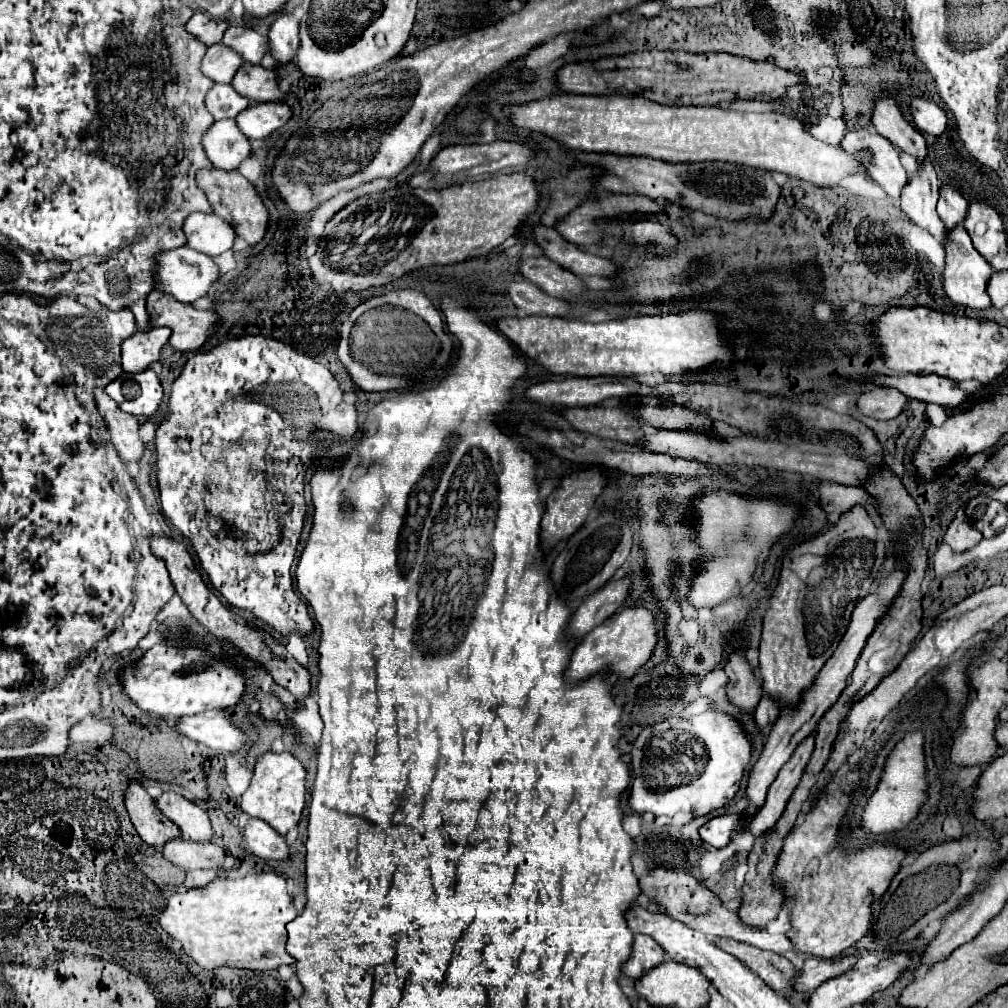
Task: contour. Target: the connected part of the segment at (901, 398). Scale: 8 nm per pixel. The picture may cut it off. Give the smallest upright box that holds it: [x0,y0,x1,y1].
[857,389,905,421]

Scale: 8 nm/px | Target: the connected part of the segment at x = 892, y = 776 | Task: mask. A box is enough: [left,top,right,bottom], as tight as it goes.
[863,733,925,835]

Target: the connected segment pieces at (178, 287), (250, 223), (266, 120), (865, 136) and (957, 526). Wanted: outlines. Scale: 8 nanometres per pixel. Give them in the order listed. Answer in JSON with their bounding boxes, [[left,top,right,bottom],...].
[[157,247,221,303],[197,169,269,245],[237,103,293,139],[843,129,907,199],[943,509,983,553]]

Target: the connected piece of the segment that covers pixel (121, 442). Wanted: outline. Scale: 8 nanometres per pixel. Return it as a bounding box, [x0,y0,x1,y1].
[95,391,145,461]

